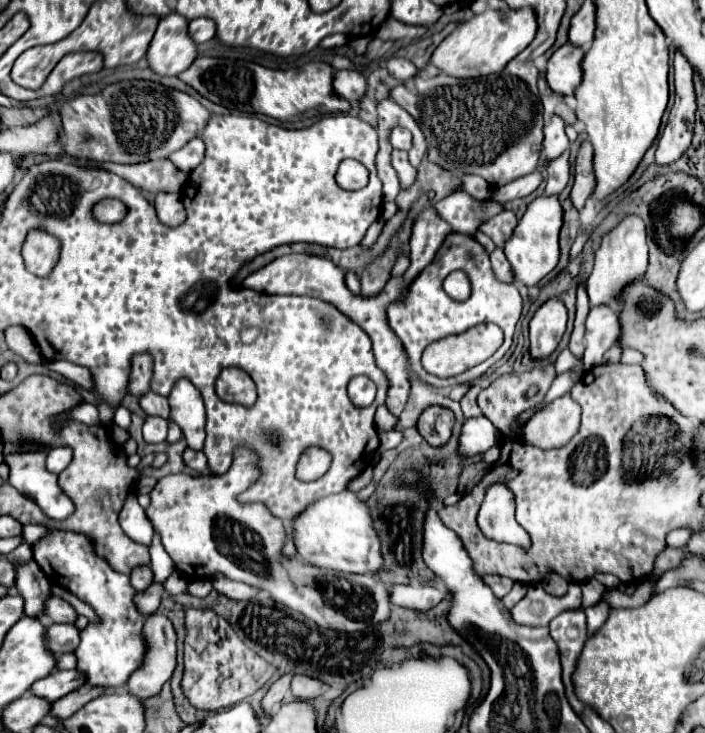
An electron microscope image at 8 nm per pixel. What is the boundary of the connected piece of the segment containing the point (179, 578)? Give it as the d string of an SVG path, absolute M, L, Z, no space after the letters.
M173 571L167 579L165 579L165 583L163 583L163 587L165 587L165 591L169 593L169 595L179 595L179 593L185 593L185 589L187 589L187 577L183 577L181 573L177 573L177 571Z

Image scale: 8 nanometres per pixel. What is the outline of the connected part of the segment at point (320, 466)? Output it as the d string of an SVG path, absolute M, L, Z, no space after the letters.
M309 447L305 453L301 453L297 461L297 477L301 481L315 481L329 471L329 465L331 465L329 453L325 453L321 447Z

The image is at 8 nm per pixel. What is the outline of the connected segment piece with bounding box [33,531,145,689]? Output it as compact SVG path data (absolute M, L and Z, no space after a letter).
M51 531L47 537L33 545L33 559L47 575L63 589L69 589L79 599L91 603L101 617L99 625L87 625L81 631L81 643L75 649L77 671L85 675L85 681L101 689L123 687L129 675L141 667L145 655L145 641L141 637L143 617L133 607L133 587L129 577L113 571L107 561L97 557L87 537L73 531Z

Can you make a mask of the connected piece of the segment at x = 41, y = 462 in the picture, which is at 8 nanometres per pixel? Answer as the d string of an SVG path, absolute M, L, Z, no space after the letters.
M47 449L21 451L21 453L5 455L5 463L9 465L9 479L7 479L7 483L13 485L21 495L33 499L45 511L45 515L49 515L53 519L65 519L65 517L69 517L73 513L75 507L73 507L71 499L57 485L57 475L47 471L45 459L47 459Z

